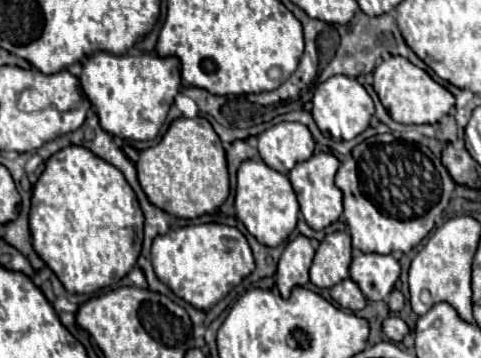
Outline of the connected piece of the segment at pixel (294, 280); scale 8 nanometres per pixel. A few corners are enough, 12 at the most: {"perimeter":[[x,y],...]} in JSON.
{"perimeter":[[305,236],[285,246],[275,274],[289,298],[309,282],[315,248]]}

